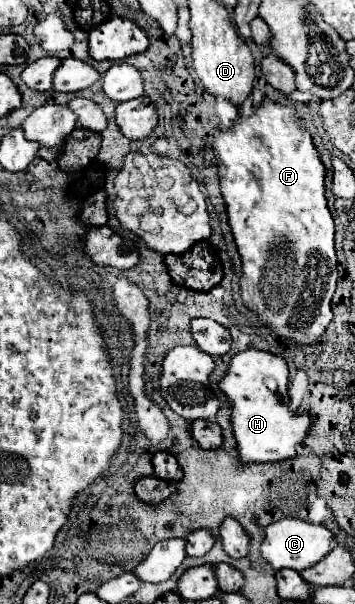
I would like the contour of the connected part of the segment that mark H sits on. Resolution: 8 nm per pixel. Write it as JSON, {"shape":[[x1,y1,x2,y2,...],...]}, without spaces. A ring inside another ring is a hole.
{"shape":[[246,349,230,359,226,375,218,381,218,389,230,407,230,425,240,463,268,463,296,457,296,445,308,435,310,417,306,413,292,413,288,405,280,403,280,393,288,391,286,383,288,367,280,355]]}

